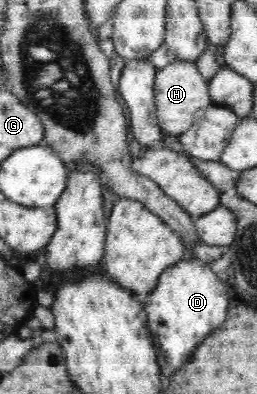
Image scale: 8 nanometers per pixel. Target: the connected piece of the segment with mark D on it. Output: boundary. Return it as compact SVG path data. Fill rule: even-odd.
M187 256L166 269L158 279L157 285L146 294L143 306L148 318L148 327L153 335L158 364L162 376L170 374L206 334L216 330L227 317L228 290L226 283L218 279L216 273L204 261Z

